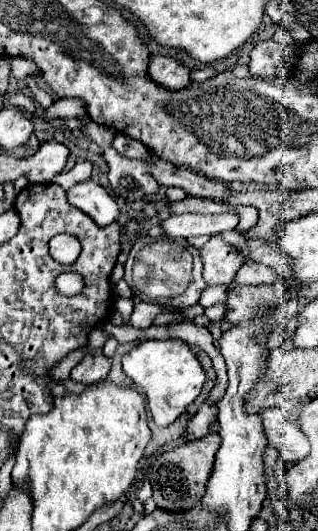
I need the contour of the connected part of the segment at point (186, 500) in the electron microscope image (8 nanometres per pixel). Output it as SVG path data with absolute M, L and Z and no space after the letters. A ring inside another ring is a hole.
M206 435L198 441L190 441L172 451L166 451L154 459L148 477L150 477L150 485L154 491L154 501L156 501L158 509L178 513L178 511L190 511L200 503L200 499L206 491L206 479L212 471L214 455L216 455L218 447L220 447L220 437Z

